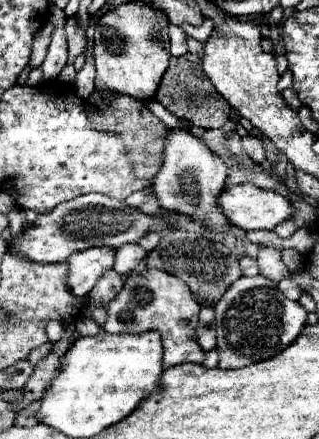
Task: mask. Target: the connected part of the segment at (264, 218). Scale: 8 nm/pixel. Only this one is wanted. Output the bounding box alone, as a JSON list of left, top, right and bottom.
[220,184,296,230]

